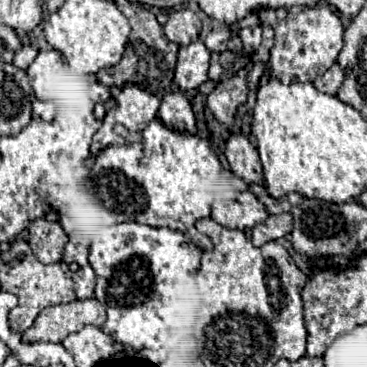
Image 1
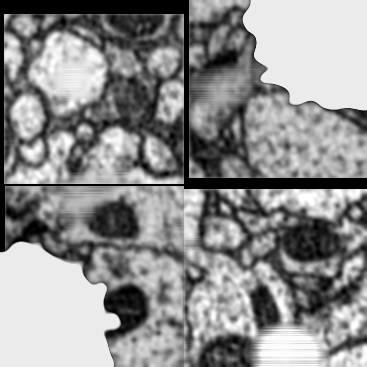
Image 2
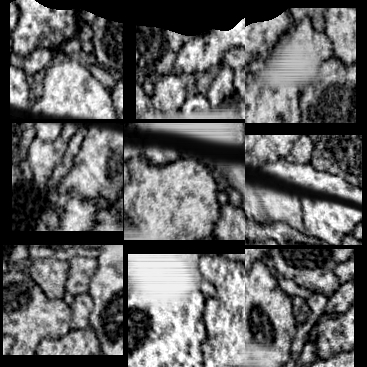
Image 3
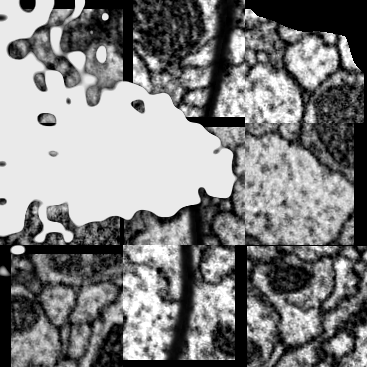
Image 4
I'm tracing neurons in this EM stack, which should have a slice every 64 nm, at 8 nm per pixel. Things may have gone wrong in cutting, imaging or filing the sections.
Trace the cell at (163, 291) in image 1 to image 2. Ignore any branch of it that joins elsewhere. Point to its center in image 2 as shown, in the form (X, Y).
(138, 307)

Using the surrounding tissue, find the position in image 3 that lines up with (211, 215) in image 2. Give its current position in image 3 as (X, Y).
(220, 201)

